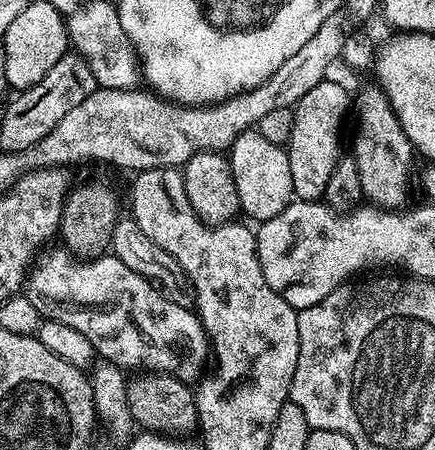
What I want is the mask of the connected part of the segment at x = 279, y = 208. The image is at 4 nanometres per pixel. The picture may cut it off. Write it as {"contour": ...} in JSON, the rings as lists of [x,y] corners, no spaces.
{"contour":[[[250,128],[233,141],[227,157],[235,176],[235,192],[239,192],[239,204],[244,217],[254,218],[254,223],[260,224],[279,216],[279,212],[283,212],[283,208],[294,201],[289,151],[285,146],[271,144],[271,140],[259,136],[257,129]]]}

